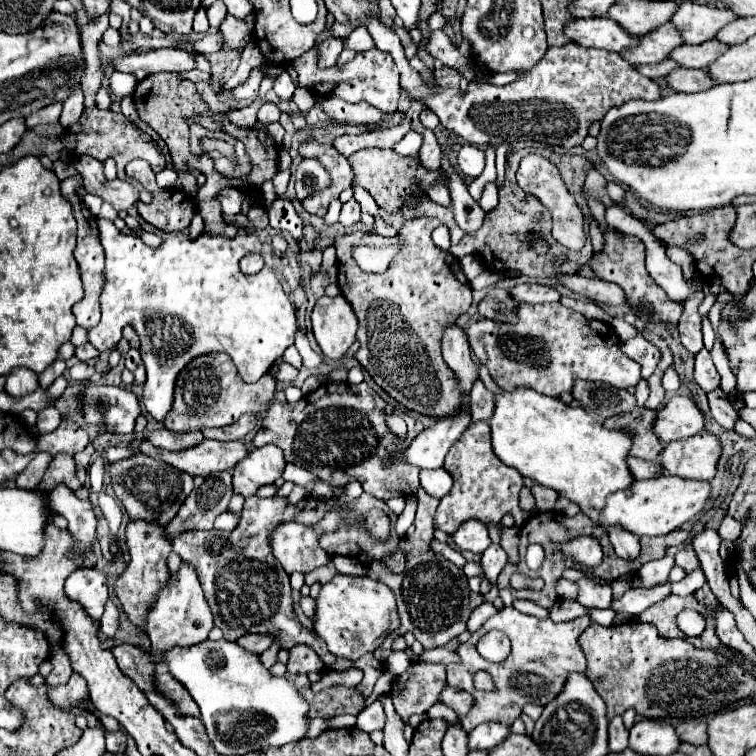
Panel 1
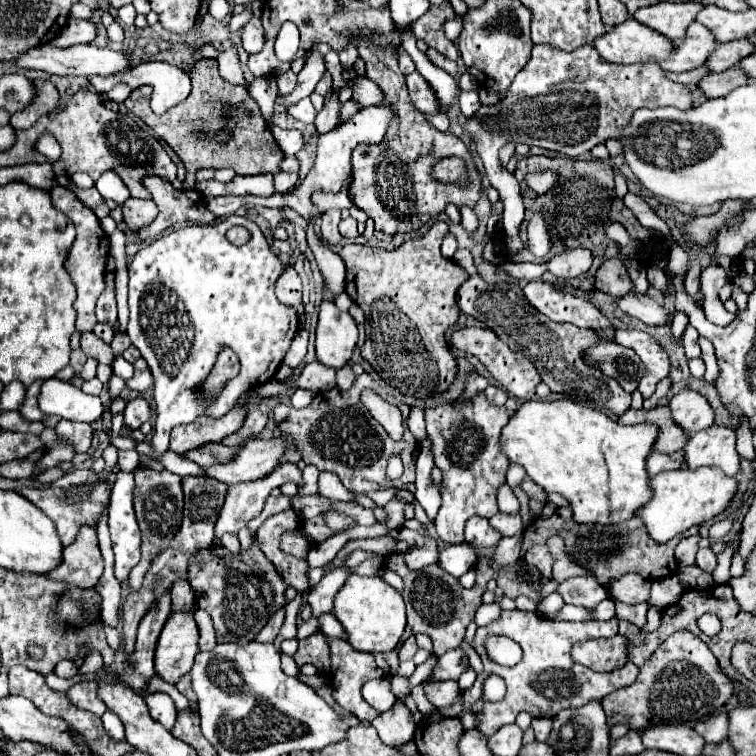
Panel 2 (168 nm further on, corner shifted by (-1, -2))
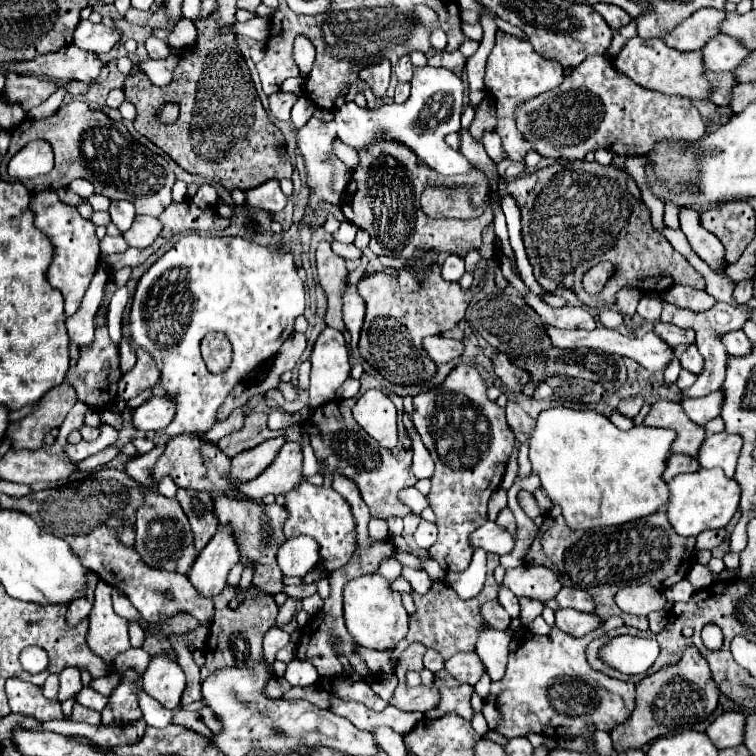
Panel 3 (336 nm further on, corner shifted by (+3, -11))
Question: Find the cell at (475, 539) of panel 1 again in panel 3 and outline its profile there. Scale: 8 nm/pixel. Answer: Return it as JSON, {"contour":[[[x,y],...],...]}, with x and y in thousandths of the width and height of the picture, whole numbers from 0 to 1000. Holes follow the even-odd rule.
{"contour":[[[643,689],[638,697],[632,697],[624,708],[622,708],[622,724],[624,726],[643,726],[646,731],[656,731],[656,734],[667,734],[675,731],[680,724],[680,710],[659,697],[651,689]]]}

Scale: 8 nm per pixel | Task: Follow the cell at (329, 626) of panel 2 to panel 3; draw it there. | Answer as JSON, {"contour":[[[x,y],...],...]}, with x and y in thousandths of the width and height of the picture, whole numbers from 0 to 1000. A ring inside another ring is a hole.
{"contour":[[[474,856],[471,866],[484,874],[492,893],[521,888],[521,882],[516,880],[516,861],[495,861],[495,858],[484,858],[484,856]]]}

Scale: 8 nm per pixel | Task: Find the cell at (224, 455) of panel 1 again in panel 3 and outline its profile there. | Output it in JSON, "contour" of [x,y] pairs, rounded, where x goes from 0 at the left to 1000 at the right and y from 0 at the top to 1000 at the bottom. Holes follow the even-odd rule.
{"contour":[[[381,583],[373,589],[357,618],[352,618],[339,634],[317,639],[315,649],[333,660],[344,660],[354,652],[373,655],[399,636],[397,620],[399,620],[399,594],[394,586]]]}

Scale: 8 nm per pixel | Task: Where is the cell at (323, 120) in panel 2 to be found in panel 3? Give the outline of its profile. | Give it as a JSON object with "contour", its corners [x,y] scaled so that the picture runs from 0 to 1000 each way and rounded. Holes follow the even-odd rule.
{"contour":[[[442,184],[442,202],[444,208],[450,208],[460,224],[471,224],[474,218],[474,202],[466,194],[458,194],[458,189],[452,189],[450,184]]]}

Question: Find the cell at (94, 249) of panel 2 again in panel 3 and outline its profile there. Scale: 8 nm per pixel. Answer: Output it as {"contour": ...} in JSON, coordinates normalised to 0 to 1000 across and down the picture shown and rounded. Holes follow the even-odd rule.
{"contour":[[[58,253],[48,255],[40,266],[40,276],[48,282],[48,300],[58,306],[71,327],[71,345],[63,356],[63,372],[69,380],[82,385],[85,398],[87,398],[87,419],[95,419],[106,403],[108,393],[127,361],[127,351],[132,345],[132,327],[130,327],[130,313],[127,313],[127,298],[116,290],[108,290],[101,274],[93,274],[79,266],[74,253]]]}

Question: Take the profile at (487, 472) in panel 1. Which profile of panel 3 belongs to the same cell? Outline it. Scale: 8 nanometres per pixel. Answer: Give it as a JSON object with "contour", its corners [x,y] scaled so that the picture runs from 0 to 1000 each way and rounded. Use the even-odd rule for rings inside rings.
{"contour":[[[606,480],[606,485],[598,488],[598,493],[579,515],[548,525],[548,562],[558,578],[558,586],[563,589],[577,612],[566,665],[577,681],[579,713],[566,726],[569,737],[577,739],[587,755],[614,755],[624,739],[619,708],[646,689],[643,665],[664,639],[664,620],[669,623],[669,610],[680,594],[683,578],[669,560],[667,541],[661,541],[653,530],[643,525],[640,501],[622,480]]]}

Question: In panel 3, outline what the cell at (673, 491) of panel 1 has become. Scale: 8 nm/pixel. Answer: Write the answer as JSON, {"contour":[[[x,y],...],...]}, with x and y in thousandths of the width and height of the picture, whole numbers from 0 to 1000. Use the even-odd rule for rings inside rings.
{"contour":[[[923,620],[918,626],[902,626],[884,636],[886,663],[881,684],[892,702],[902,710],[921,710],[934,700],[955,700],[971,684],[979,668],[979,644],[971,634],[963,634],[952,620]]]}

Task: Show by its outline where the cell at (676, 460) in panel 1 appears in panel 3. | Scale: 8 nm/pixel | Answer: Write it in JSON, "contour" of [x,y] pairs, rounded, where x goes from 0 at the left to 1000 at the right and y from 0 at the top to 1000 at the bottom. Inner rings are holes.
{"contour":[[[960,570],[947,575],[934,575],[923,597],[923,612],[931,620],[952,618],[960,626],[960,631],[971,631],[979,594],[981,594],[981,581],[976,575],[966,575]]]}

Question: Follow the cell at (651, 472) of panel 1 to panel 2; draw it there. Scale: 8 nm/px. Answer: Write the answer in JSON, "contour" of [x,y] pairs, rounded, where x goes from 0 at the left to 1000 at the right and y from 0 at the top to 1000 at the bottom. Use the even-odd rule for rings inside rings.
{"contour":[[[862,598],[860,606],[854,608],[857,614],[857,627],[860,630],[868,630],[878,622],[894,622],[894,619],[902,619],[907,616],[907,608],[905,608],[905,598],[892,598],[892,601],[870,601],[870,598]]]}

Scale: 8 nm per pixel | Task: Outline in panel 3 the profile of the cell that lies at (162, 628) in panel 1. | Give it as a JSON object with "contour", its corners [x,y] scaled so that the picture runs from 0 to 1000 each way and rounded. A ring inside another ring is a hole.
{"contour":[[[204,866],[193,890],[188,893],[188,911],[222,938],[235,935],[243,906],[246,893],[241,882],[222,866]]]}

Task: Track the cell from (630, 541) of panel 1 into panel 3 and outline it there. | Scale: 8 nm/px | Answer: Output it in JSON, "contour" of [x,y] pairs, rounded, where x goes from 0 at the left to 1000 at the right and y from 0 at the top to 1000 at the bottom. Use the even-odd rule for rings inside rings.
{"contour":[[[728,538],[728,541],[722,541],[712,549],[706,570],[701,573],[701,615],[704,615],[704,626],[714,631],[714,642],[717,642],[717,649],[722,652],[722,657],[743,673],[743,681],[746,681],[754,700],[762,702],[762,700],[780,700],[780,697],[823,694],[823,692],[862,681],[865,676],[881,671],[881,665],[884,665],[884,642],[876,636],[876,623],[881,618],[881,607],[886,604],[886,589],[889,589],[892,578],[894,578],[894,573],[889,567],[865,567],[865,565],[847,562],[847,565],[836,565],[833,570],[823,570],[804,552],[799,552],[788,544],[759,544],[759,541],[751,541],[751,538]]]}

